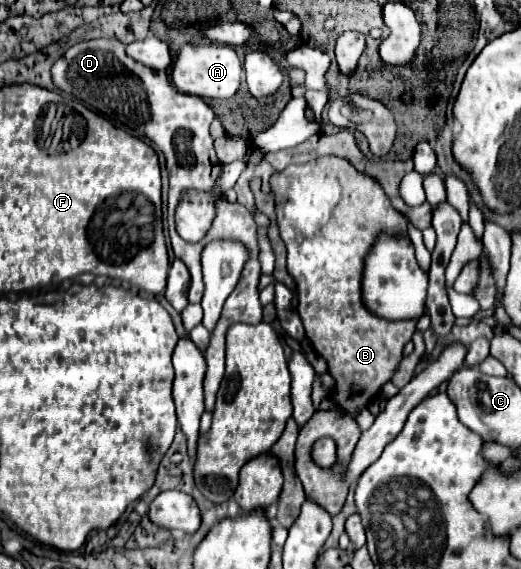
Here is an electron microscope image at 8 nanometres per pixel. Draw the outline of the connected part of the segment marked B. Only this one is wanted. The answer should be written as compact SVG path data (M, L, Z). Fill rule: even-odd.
M323 156L309 160L305 164L289 164L285 170L275 172L269 180L271 192L275 196L275 212L277 212L277 226L281 240L287 246L287 270L297 282L299 292L299 306L297 312L303 320L303 328L307 340L311 342L315 354L319 354L327 362L329 374L335 378L335 390L331 394L333 408L319 410L313 414L311 420L299 430L297 446L295 446L295 470L305 488L305 496L313 498L321 508L325 508L331 516L339 514L347 488L343 480L329 470L321 470L311 460L311 446L317 438L333 438L337 444L337 456L347 462L359 436L361 428L357 424L357 414L375 398L383 384L391 380L399 362L403 358L403 346L411 340L417 320L381 320L381 316L373 316L361 304L361 276L365 266L365 256L377 242L379 234L387 236L409 236L407 234L407 218L393 208L391 200L385 196L381 184L373 180L373 176L363 174L353 168L347 160L337 156Z

